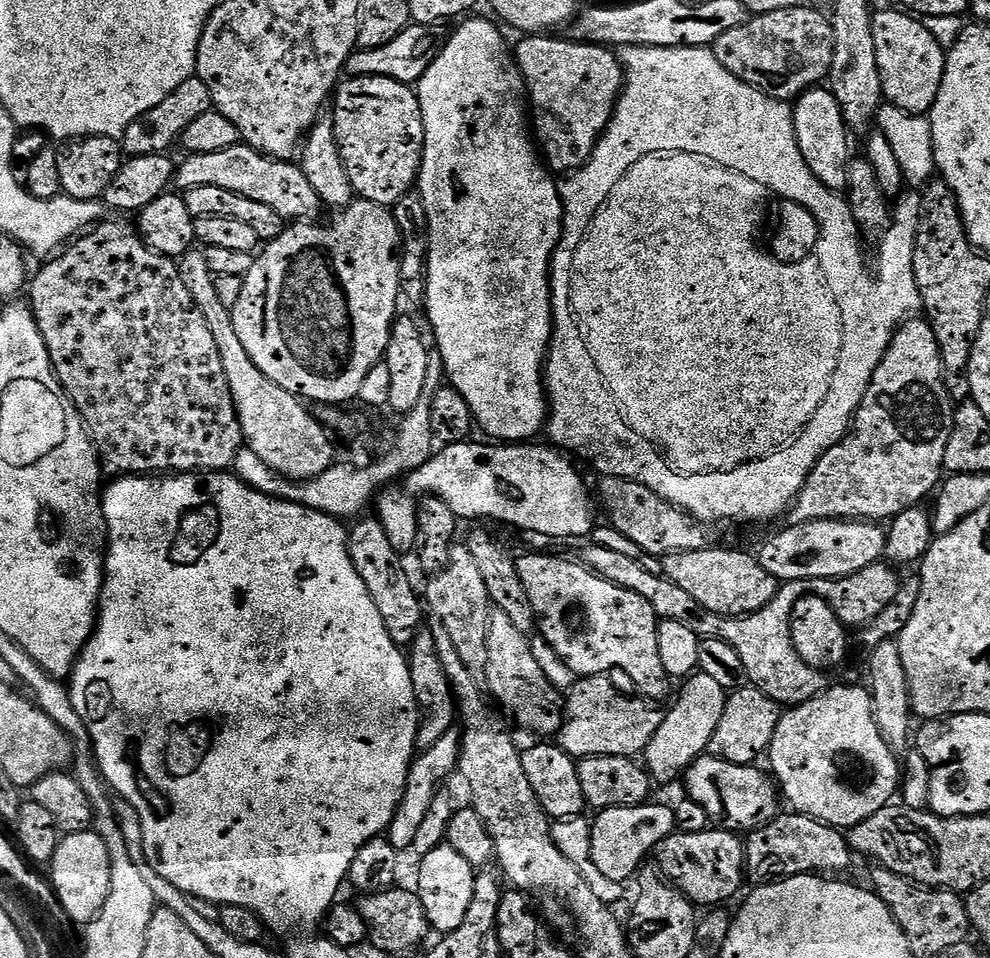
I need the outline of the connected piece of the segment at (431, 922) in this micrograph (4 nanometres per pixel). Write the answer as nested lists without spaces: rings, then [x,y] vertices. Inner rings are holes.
[[[447,842],[430,850],[430,854],[419,857],[418,863],[420,869],[416,872],[414,891],[422,902],[422,910],[426,910],[429,929],[436,934],[458,930],[474,898],[477,869],[470,862],[466,862],[466,858],[462,858],[462,854],[458,854],[458,850],[451,848]]]

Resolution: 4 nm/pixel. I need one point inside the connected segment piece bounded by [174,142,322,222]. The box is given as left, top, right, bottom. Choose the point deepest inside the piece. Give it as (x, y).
(281, 184)

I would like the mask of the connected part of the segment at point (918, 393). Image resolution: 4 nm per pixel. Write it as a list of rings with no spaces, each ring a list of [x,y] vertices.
[[[909,318],[896,329],[882,362],[878,362],[878,370],[874,370],[870,378],[870,386],[858,406],[852,425],[848,428],[848,434],[843,436],[833,448],[826,450],[826,454],[822,454],[822,458],[816,463],[816,469],[806,478],[800,495],[796,497],[790,509],[791,519],[798,524],[805,524],[811,520],[847,520],[849,518],[859,518],[869,522],[888,522],[892,517],[905,512],[907,508],[917,507],[928,495],[929,499],[941,483],[946,458],[946,442],[950,442],[952,433],[953,411],[954,401],[948,396],[944,385],[944,367],[938,350],[938,338],[934,338],[934,330],[928,325],[927,319]]]

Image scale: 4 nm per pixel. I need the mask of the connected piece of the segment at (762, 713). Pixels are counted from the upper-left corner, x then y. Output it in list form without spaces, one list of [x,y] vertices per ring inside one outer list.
[[[751,686],[735,689],[725,699],[722,722],[718,722],[714,738],[710,738],[707,755],[735,764],[755,765],[756,759],[759,756],[761,759],[772,745],[774,730],[778,730],[781,715],[782,706],[762,690]]]

